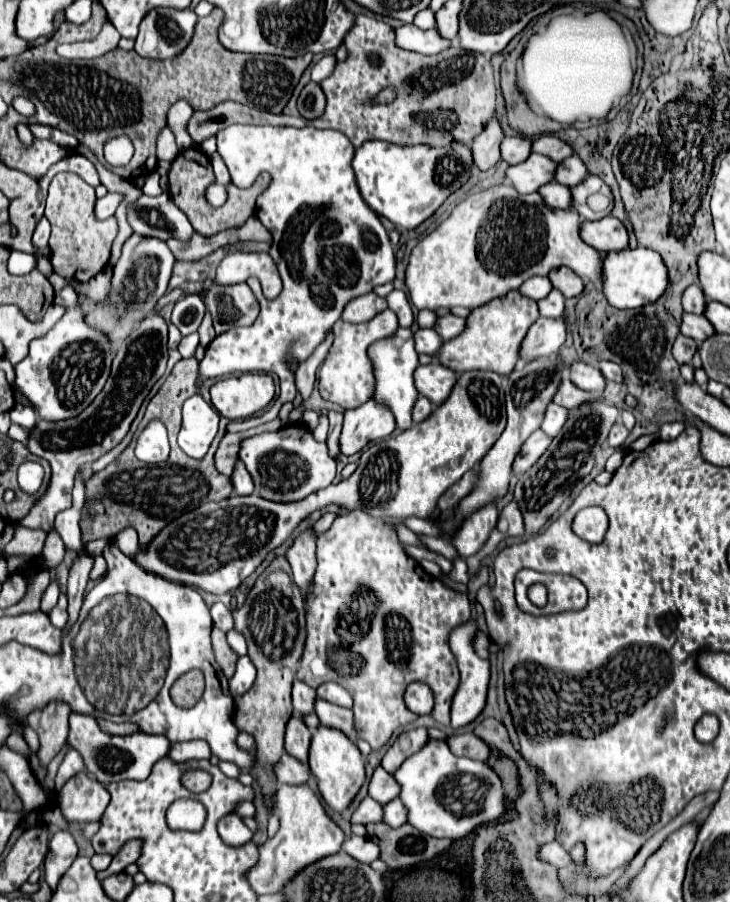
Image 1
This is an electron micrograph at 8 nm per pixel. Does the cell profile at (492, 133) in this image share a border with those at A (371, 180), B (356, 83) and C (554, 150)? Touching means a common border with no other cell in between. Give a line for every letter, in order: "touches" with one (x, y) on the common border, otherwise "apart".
A: touches (471, 155)
B: touches (480, 132)
C: apart

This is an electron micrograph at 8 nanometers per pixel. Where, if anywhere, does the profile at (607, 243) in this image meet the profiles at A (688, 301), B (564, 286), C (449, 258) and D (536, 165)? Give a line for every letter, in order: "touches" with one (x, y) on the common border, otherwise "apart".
A: apart
B: apart
C: touches (586, 242)
D: apart

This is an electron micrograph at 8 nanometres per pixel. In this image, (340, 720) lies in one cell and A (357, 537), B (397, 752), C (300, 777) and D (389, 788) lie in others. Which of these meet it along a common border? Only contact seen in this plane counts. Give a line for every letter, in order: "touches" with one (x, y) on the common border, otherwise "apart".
A: touches (353, 724)
B: apart
C: apart
D: apart

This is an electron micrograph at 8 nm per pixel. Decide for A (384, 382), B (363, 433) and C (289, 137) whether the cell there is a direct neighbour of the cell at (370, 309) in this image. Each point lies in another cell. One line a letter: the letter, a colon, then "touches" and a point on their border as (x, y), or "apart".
A: apart
B: apart
C: touches (351, 300)

